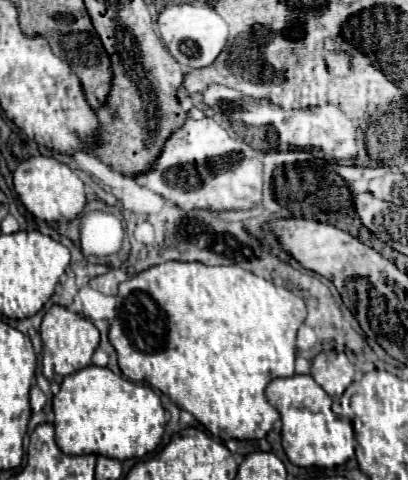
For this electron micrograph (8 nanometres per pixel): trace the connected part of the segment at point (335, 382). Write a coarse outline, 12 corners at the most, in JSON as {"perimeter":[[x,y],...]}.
{"perimeter":[[320,352],[310,374],[330,396],[354,380],[344,352]]}

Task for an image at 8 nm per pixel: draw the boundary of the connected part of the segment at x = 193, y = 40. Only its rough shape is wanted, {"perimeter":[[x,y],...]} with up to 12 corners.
{"perimeter":[[200,2],[166,6],[158,30],[180,64],[210,66],[228,24]]}

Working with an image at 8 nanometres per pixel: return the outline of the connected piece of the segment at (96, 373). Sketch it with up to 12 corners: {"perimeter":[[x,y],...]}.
{"perimeter":[[86,366],[52,400],[56,444],[116,460],[156,450],[150,386]]}

